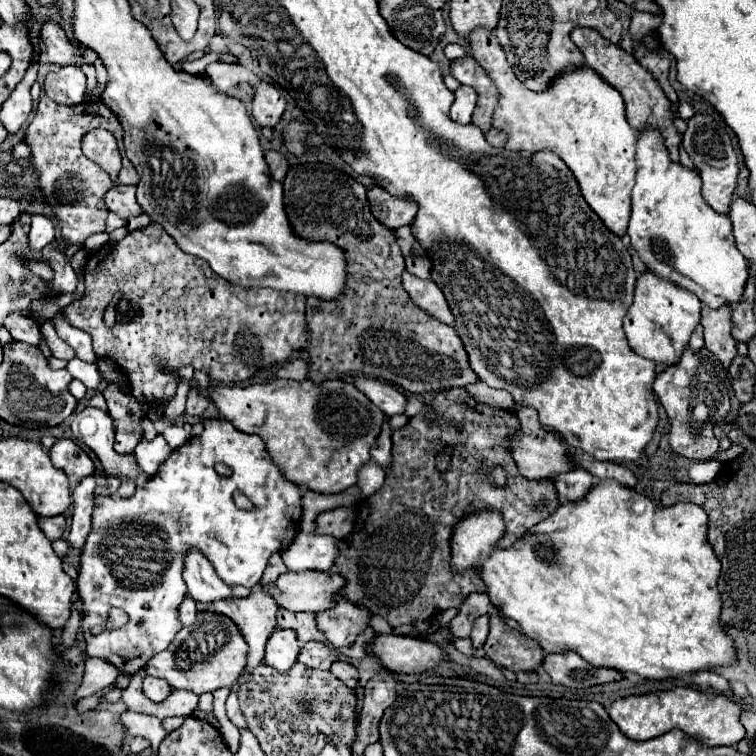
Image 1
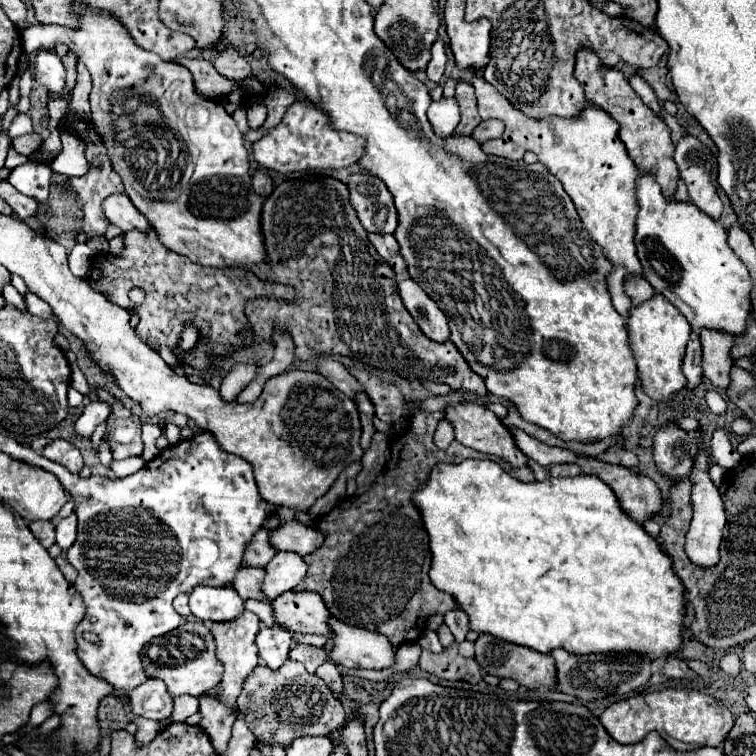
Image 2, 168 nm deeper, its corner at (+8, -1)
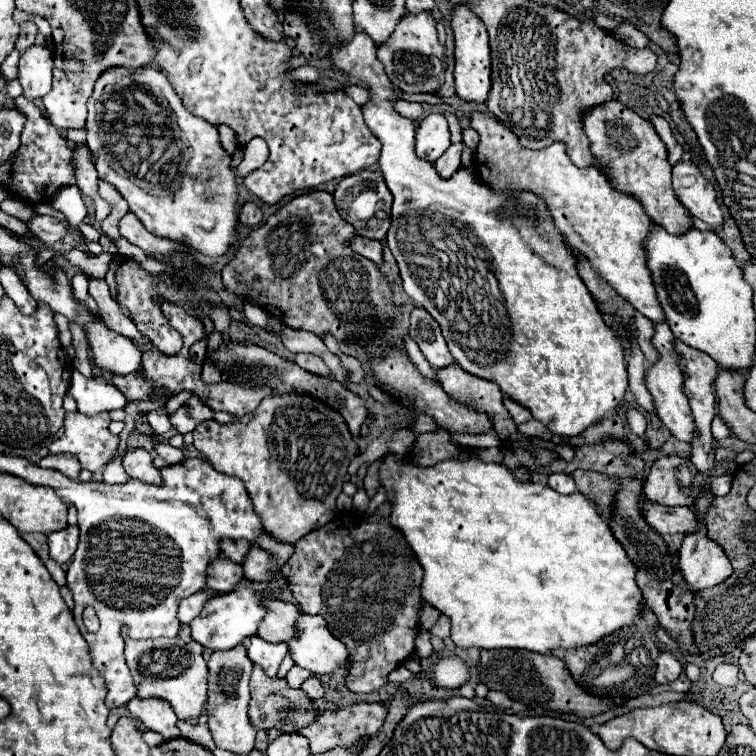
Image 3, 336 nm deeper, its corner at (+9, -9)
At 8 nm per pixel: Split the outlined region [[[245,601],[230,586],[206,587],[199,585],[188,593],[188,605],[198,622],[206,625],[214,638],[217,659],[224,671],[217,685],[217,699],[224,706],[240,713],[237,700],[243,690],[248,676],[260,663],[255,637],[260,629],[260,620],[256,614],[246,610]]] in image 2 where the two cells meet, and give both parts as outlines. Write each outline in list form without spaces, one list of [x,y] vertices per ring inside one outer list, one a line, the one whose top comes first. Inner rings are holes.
[[[199,585],[188,593],[188,605],[198,622],[231,623],[245,608],[245,601],[230,586]]]
[[[244,610],[238,619],[231,620],[231,623],[206,623],[214,638],[214,647],[217,659],[222,663],[224,671],[222,672],[221,681],[217,685],[217,699],[224,706],[240,713],[237,700],[243,690],[248,676],[251,675],[254,668],[260,663],[258,649],[255,644],[255,637],[260,629],[260,620],[256,614],[249,610]]]

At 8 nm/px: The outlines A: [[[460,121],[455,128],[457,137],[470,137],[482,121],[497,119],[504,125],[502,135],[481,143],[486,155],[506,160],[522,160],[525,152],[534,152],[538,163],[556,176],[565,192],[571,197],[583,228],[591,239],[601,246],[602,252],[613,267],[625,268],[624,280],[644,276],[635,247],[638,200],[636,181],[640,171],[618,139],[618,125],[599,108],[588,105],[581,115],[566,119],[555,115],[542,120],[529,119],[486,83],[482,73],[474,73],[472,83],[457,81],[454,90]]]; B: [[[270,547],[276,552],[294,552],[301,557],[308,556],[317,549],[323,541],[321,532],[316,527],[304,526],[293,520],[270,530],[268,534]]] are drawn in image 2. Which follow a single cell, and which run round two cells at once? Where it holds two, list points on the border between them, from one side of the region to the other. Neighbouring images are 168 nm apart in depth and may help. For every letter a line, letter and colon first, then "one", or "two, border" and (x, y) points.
A: two, border (472, 83), (477, 113), (482, 120)
B: one

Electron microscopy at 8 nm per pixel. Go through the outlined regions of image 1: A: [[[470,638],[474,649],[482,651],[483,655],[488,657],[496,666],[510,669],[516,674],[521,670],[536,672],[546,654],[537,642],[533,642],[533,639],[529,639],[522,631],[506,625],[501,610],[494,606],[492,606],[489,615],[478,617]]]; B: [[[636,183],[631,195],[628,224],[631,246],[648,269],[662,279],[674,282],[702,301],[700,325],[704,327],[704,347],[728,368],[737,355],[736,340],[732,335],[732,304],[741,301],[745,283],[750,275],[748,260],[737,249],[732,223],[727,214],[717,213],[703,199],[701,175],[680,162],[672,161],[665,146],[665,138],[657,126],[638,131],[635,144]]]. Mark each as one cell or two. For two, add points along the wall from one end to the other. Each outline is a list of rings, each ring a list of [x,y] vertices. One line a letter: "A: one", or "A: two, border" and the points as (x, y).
A: two, border (489, 615), (489, 630), (486, 640), (481, 647), (482, 650)
B: two, border (731, 304), (722, 304), (717, 308), (706, 304), (703, 305)

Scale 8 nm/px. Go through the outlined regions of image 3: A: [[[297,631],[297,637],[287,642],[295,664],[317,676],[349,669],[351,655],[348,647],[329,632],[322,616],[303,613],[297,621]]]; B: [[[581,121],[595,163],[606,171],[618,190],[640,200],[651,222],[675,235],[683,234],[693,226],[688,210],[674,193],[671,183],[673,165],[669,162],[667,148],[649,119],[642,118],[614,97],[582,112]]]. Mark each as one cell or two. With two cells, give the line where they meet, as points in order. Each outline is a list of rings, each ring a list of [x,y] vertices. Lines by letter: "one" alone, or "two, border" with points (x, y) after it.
A: one
B: one

